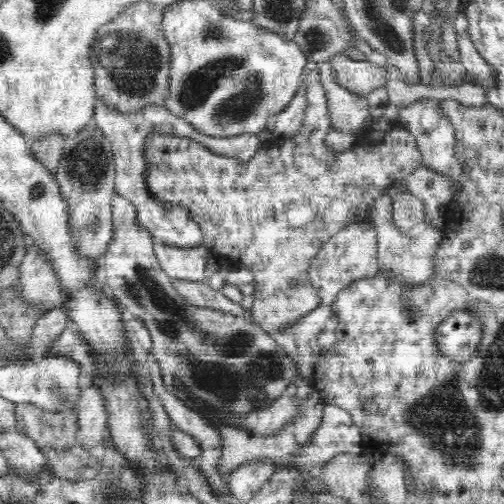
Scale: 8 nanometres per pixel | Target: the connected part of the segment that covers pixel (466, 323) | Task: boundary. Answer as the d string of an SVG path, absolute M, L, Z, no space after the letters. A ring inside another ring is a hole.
M468 310L451 312L434 332L438 351L454 362L468 362L476 356L483 338L482 321Z

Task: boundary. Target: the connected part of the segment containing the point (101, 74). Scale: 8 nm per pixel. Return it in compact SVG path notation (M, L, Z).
M138 1L128 5L116 18L96 30L89 59L95 74L96 98L99 102L122 114L138 112L152 104L164 106L170 94L170 45L164 36L163 12L163 7L148 1Z

